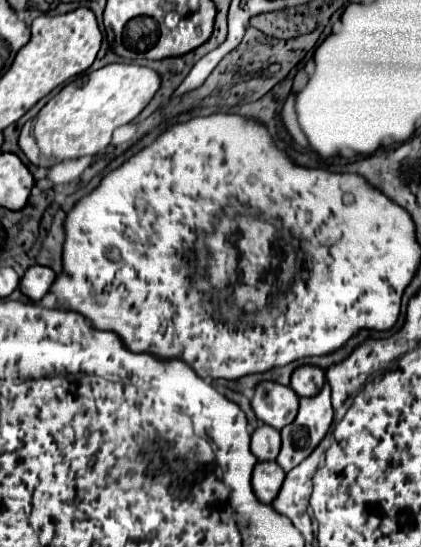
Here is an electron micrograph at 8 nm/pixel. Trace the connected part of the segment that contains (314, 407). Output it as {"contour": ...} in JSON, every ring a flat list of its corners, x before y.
{"contour":[[325,383,315,397,301,399,295,421,281,429,283,445,281,445,277,463,285,471,291,471,293,467,297,467,303,459,307,459,313,453,313,449,327,435,331,421,333,421,331,389]]}

